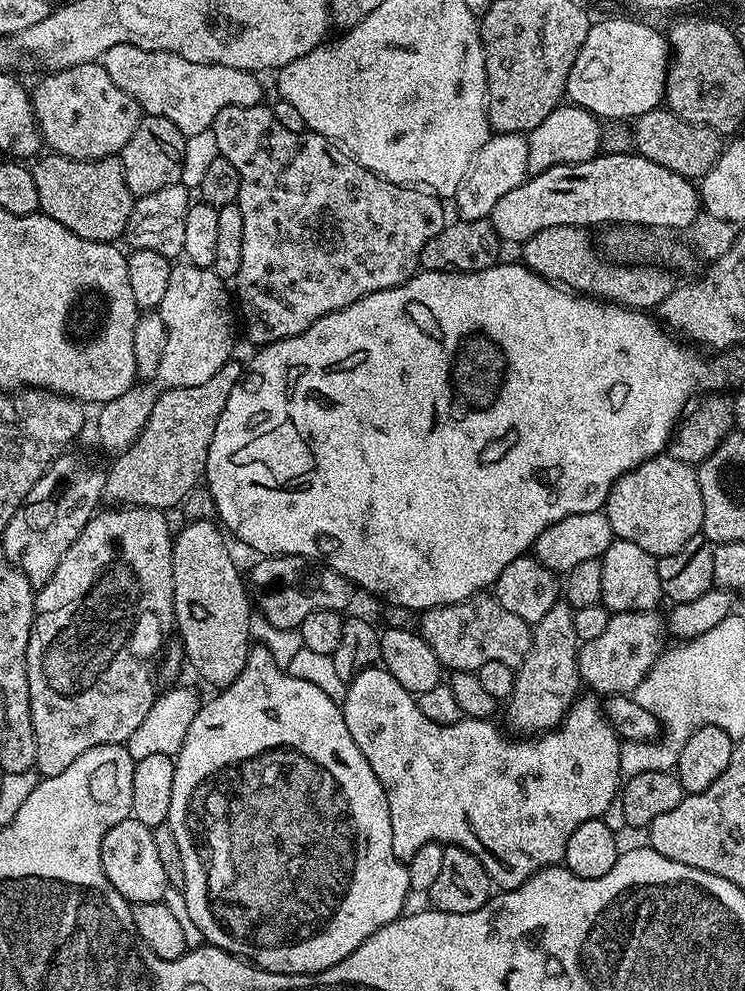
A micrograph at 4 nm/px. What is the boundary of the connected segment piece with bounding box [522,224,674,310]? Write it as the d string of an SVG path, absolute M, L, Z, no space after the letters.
M549 226L546 230L538 230L534 238L525 240L522 245L522 263L534 274L541 276L543 280L549 280L552 284L561 285L577 294L593 297L610 304L621 304L624 308L637 310L656 310L674 287L673 273L660 266L645 266L643 264L618 264L605 258L592 245L593 233L587 228L570 226Z

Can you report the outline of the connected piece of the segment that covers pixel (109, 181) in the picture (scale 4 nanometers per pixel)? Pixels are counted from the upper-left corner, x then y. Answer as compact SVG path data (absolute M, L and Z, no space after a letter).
M44 154L31 165L31 169L34 183L38 185L38 202L43 215L54 218L54 222L62 222L66 230L74 230L74 234L87 240L106 244L123 237L134 197L130 186L126 186L126 174L117 157L71 160L69 156Z

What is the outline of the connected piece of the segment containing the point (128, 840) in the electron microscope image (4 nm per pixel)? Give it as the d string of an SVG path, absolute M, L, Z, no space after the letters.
M131 818L118 822L102 838L100 847L102 858L102 870L106 878L110 878L110 886L122 894L131 905L142 902L158 902L164 899L169 882L166 878L166 870L162 870L162 862L158 858L158 850L154 847L152 829L142 822Z

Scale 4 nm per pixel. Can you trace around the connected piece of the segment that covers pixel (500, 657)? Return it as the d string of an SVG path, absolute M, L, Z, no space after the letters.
M477 594L457 604L425 608L419 613L419 616L418 631L421 638L430 646L430 650L434 650L441 665L452 672L475 673L482 666L486 666L486 662L506 662L506 666L517 669L526 658L526 654L530 654L532 625L522 618L518 618L518 614L510 614L510 610L506 610L506 606L502 606L496 601L495 595Z

